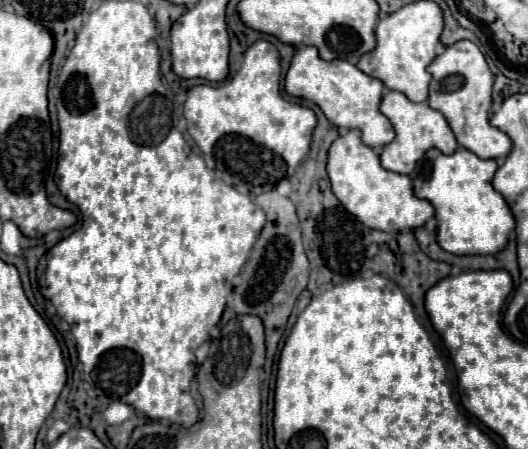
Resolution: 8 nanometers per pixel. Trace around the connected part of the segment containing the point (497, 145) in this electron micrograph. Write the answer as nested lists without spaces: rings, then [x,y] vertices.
[[[457,41],[447,47],[429,67],[433,81],[429,87],[429,105],[445,115],[449,121],[457,143],[469,151],[473,151],[481,159],[503,159],[511,153],[511,139],[491,127],[489,111],[491,111],[491,87],[495,77],[481,53],[481,49],[473,41]]]

